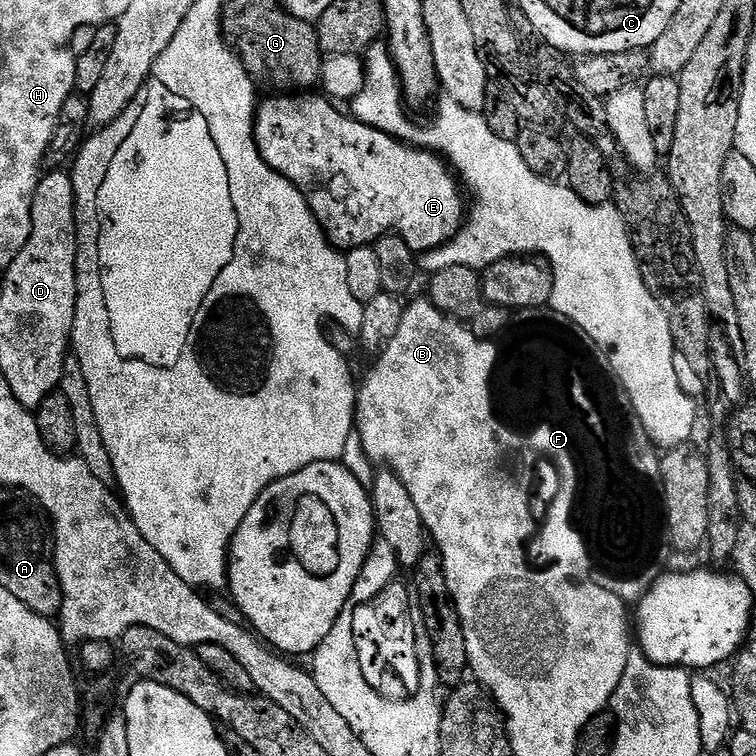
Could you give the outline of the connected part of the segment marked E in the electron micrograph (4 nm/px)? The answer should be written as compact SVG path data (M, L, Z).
M272 94L267 97L269 100L261 99L256 110L254 131L260 157L275 172L285 176L306 197L314 218L319 222L323 232L327 234L329 242L341 250L349 250L351 248L375 245L376 241L381 240L383 236L395 234L402 237L411 246L413 252L423 254L435 248L441 248L447 240L454 239L466 219L466 200L462 195L461 185L458 183L451 167L437 153L410 144L404 144L402 141L394 139L390 134L382 134L382 130L374 130L370 126L358 122L356 117L347 111L344 111L345 113L339 112L336 109L339 107L331 99L325 98L320 94L317 94L317 96L312 95L316 94Z

